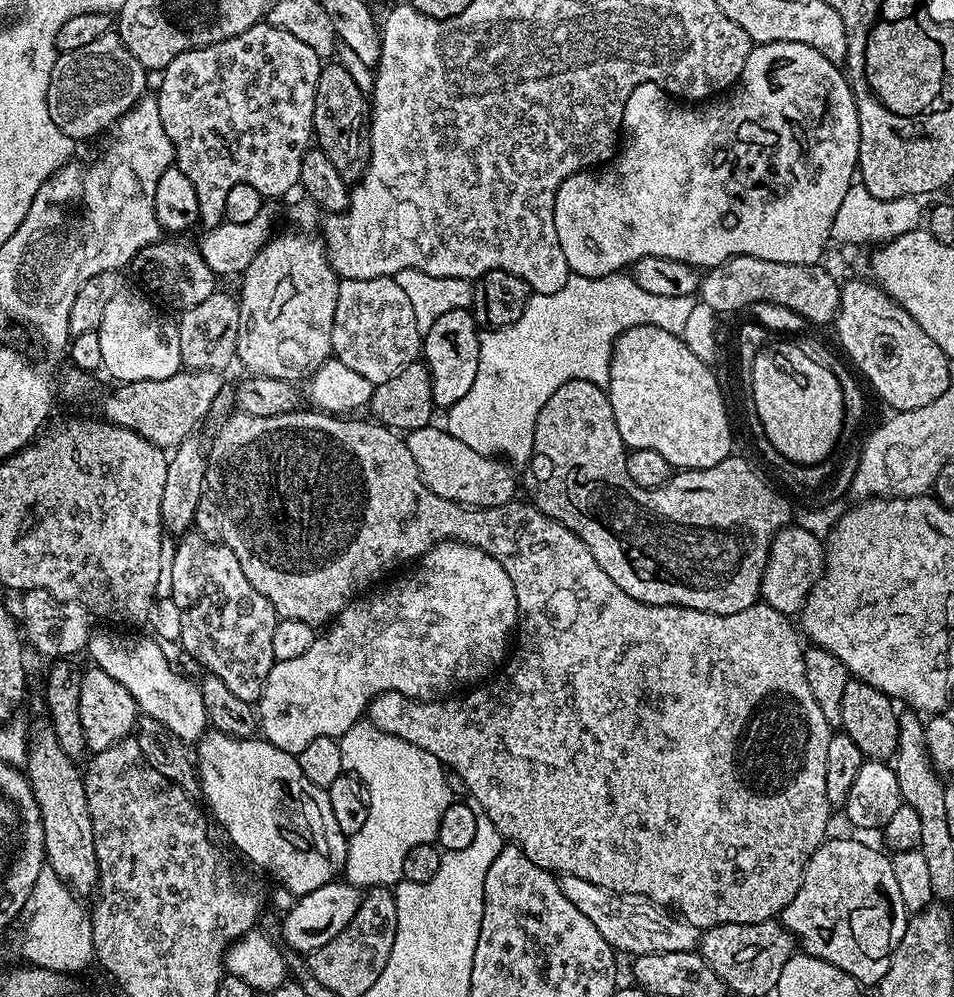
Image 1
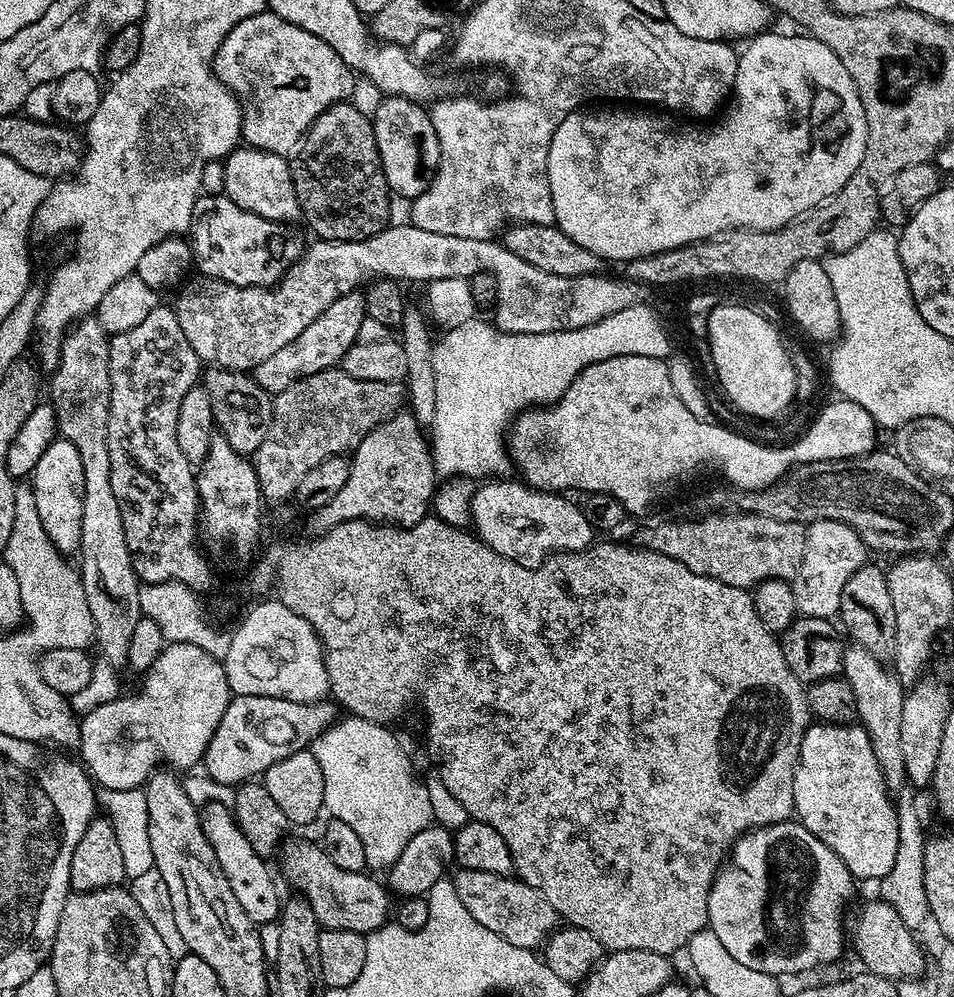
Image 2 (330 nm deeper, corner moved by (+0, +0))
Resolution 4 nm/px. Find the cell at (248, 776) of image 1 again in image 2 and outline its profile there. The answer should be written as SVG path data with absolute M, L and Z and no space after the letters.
M291 840L283 845L279 853L280 868L284 871L285 878L296 887L293 889L303 896L306 902L310 902L314 918L318 918L321 929L354 930L367 934L389 923L390 892L381 881L380 885L374 877L368 876L372 874L367 871L342 870L342 866L330 862L319 843Z

